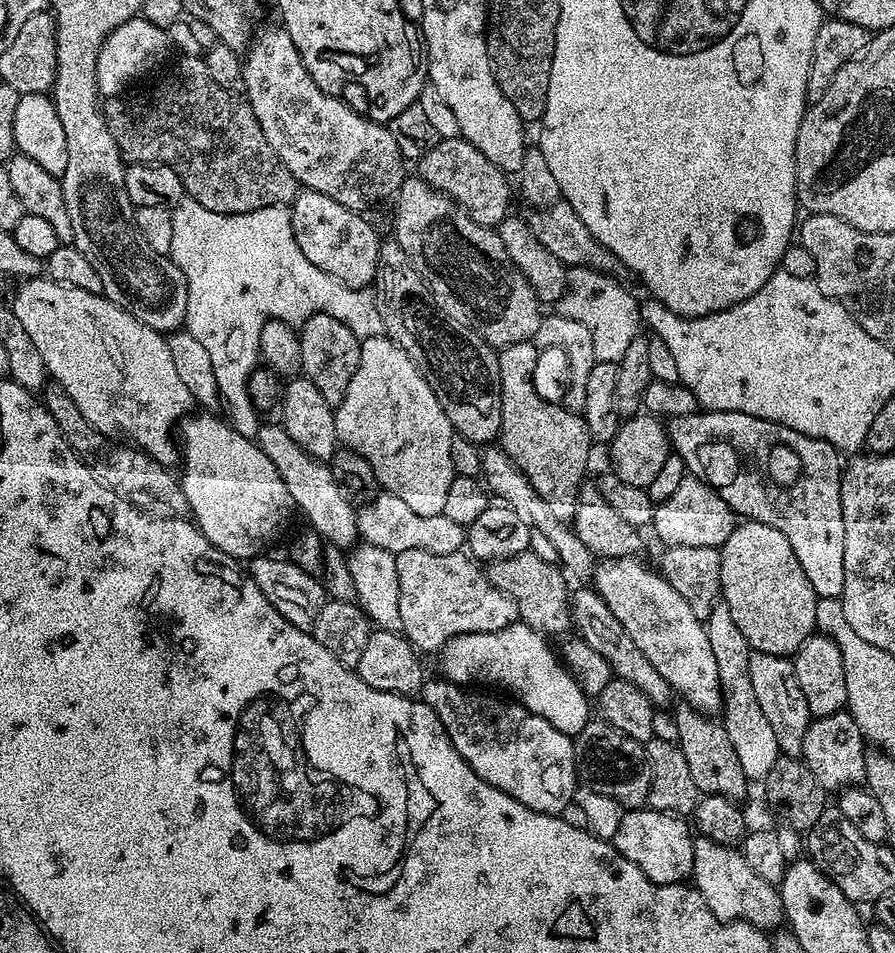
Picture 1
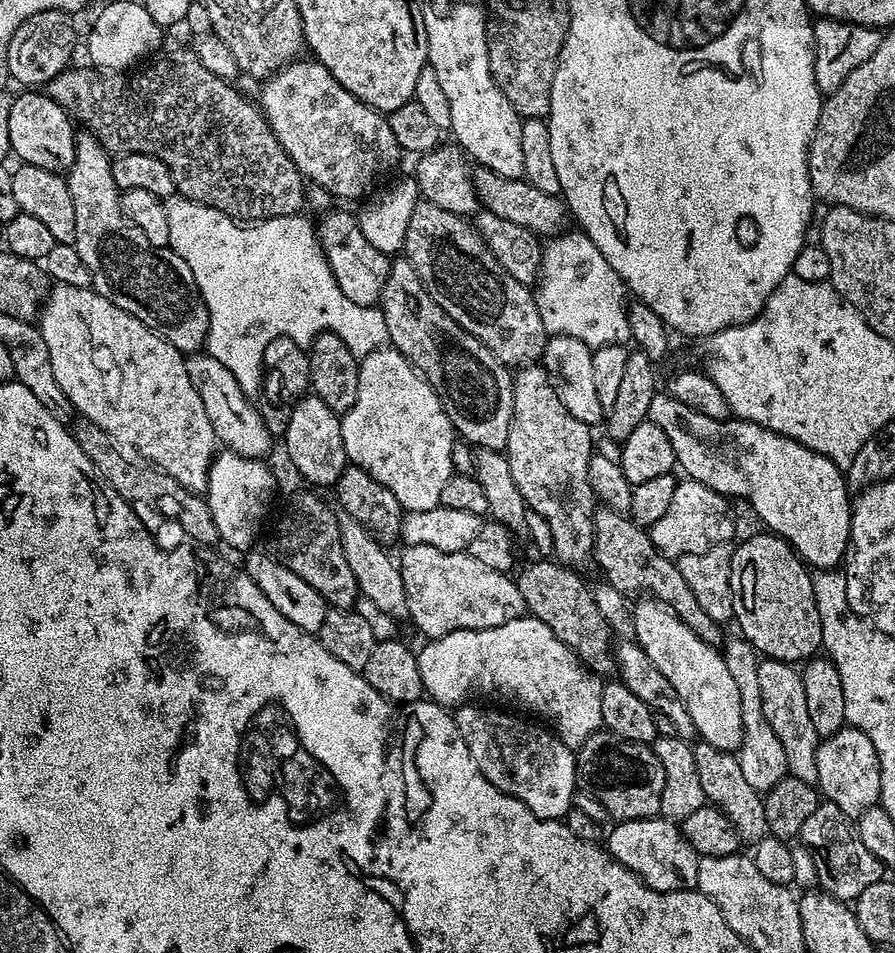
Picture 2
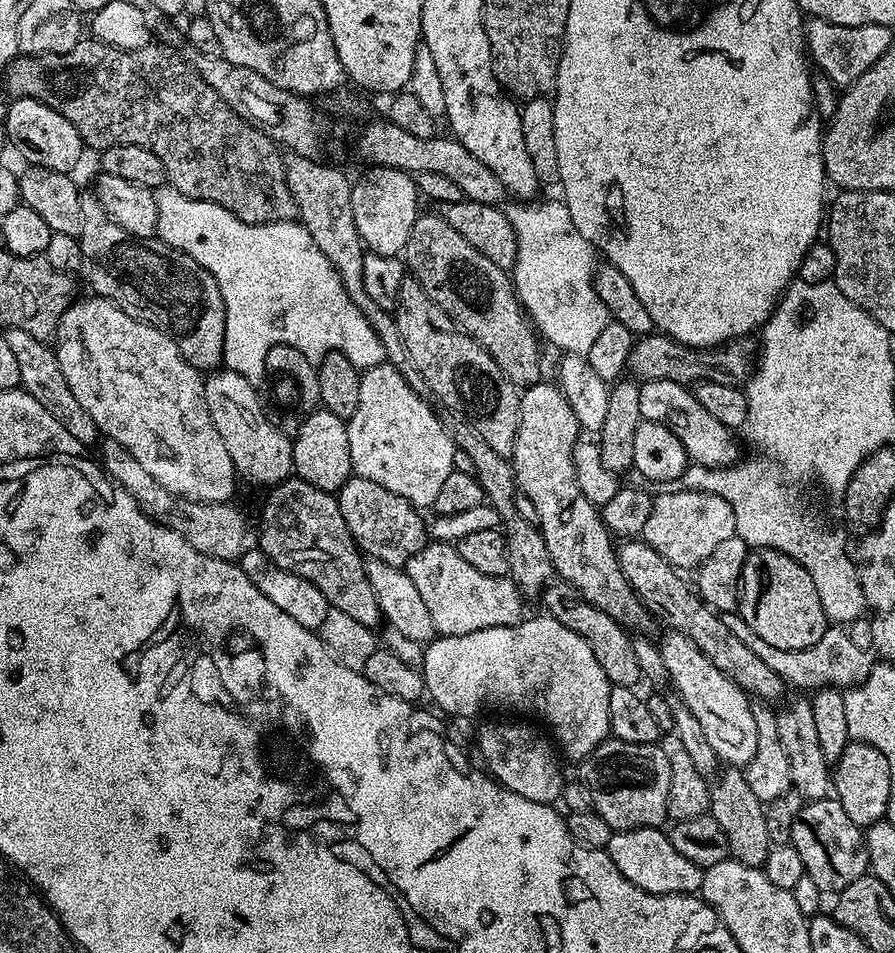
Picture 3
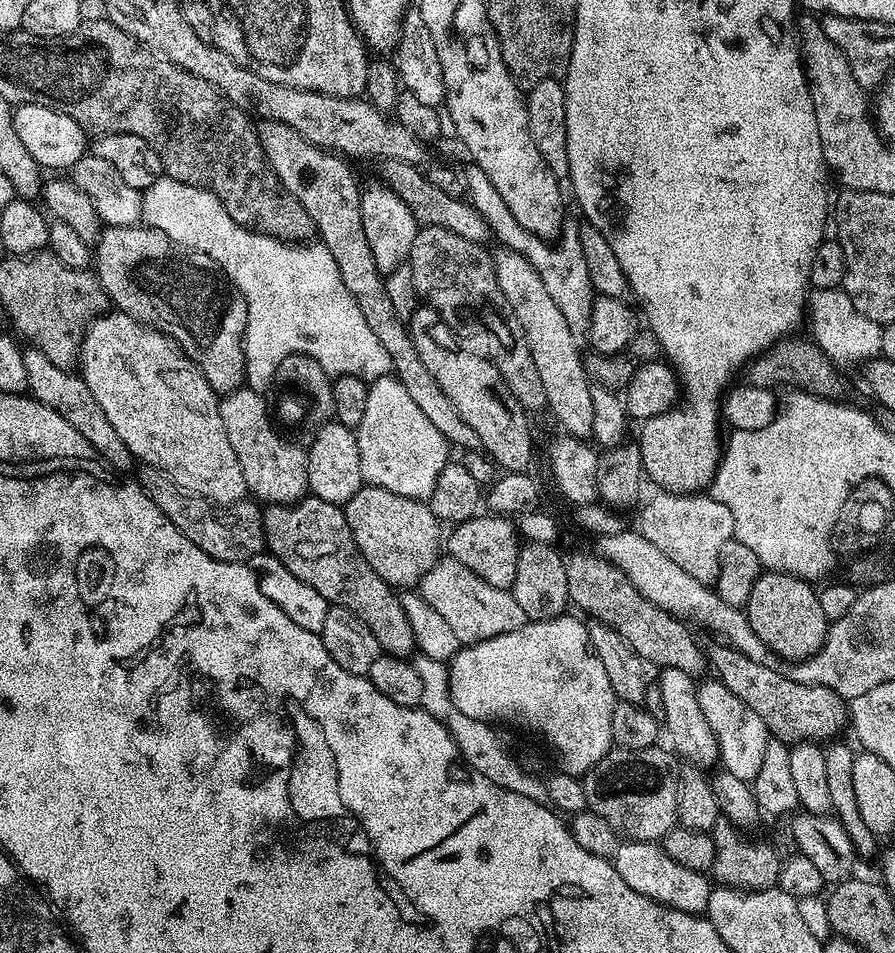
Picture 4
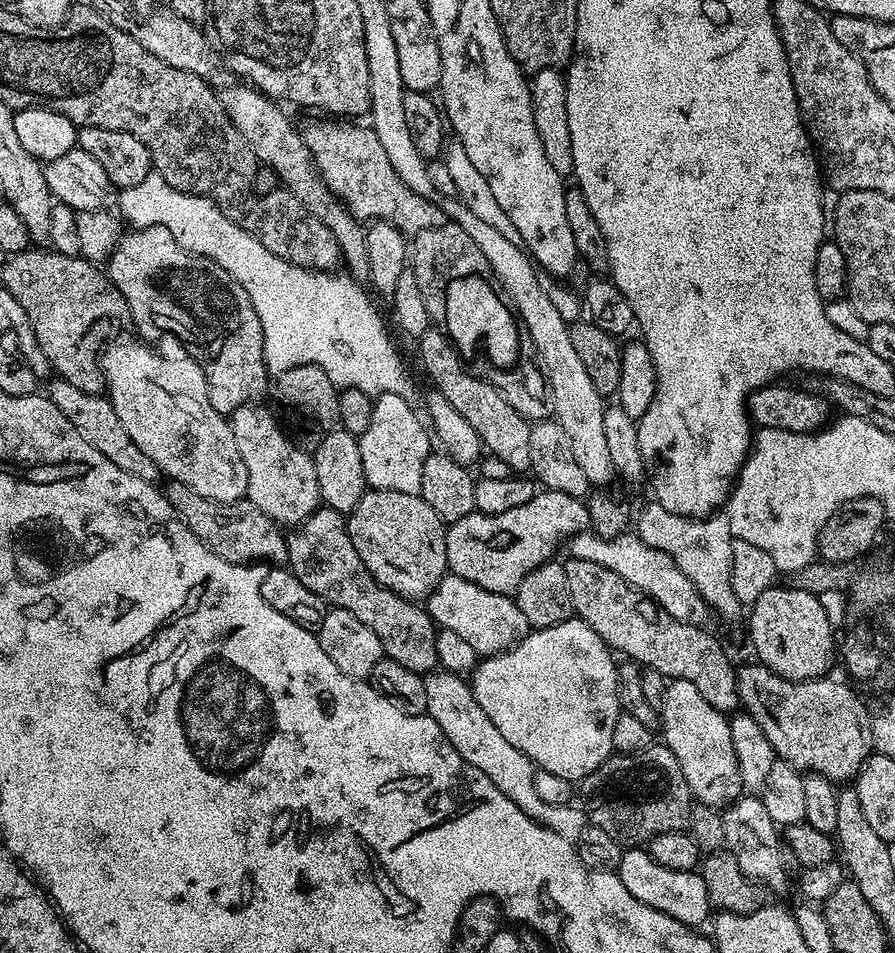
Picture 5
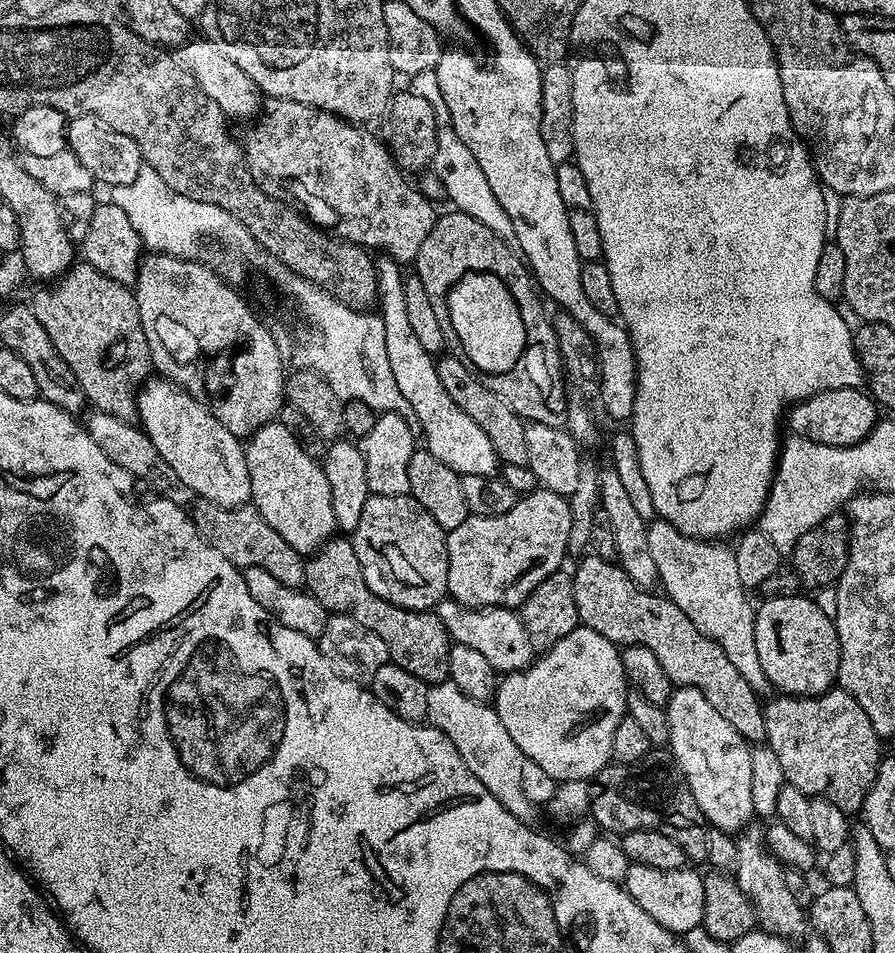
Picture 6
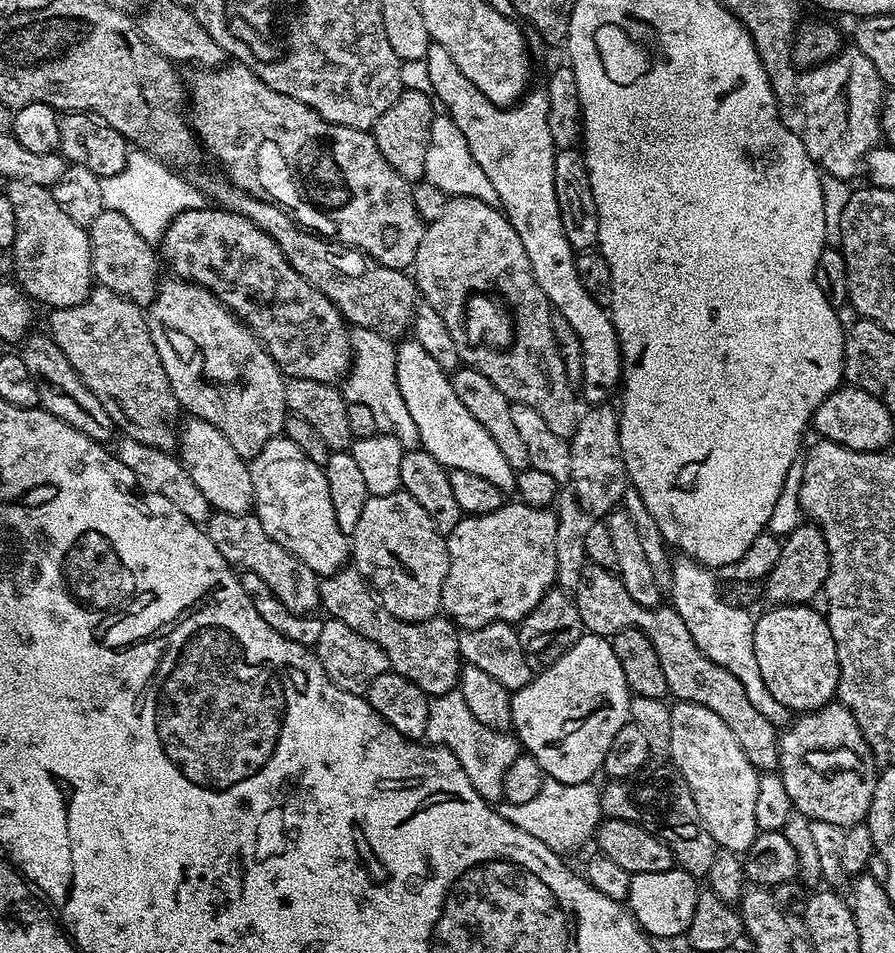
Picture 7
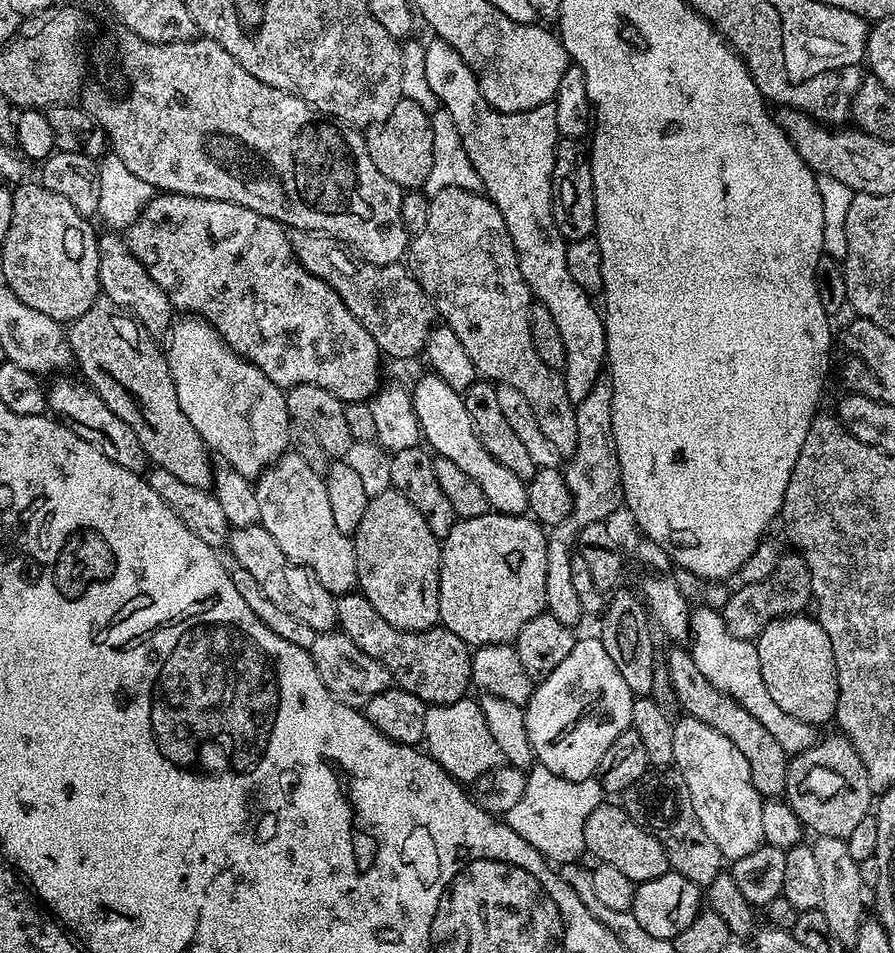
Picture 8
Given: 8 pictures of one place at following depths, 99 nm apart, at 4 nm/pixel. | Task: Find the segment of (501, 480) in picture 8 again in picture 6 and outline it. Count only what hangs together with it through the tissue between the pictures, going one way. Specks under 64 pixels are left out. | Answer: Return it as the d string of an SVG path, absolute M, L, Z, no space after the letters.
M381 255L379 259L375 261L376 290L378 293L378 314L382 318L382 327L386 330L386 358L390 362L390 370L394 370L394 382L398 382L399 399L405 400L412 407L412 412L416 415L417 420L415 423L418 428L418 423L420 423L420 428L424 431L424 440L428 443L425 444L426 451L434 454L434 458L438 458L438 462L446 462L446 466L450 466L450 470L460 473L461 476L466 474L497 475L498 461L494 446L490 446L490 438L486 438L486 434L482 434L482 429L478 427L478 422L474 422L474 418L470 418L470 414L462 414L462 410L458 410L458 406L454 406L450 394L446 394L446 390L442 390L442 382L438 382L438 370L433 353L421 346L418 338L414 335L414 330L410 327L410 318L406 315L405 273L402 271L401 265L385 255Z

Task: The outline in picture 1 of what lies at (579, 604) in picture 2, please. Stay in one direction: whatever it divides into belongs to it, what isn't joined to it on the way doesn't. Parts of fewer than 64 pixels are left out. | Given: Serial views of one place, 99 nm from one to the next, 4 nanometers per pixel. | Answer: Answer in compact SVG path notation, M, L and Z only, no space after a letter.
M526 551L514 554L514 558L491 561L486 571L488 581L498 590L502 590L502 594L506 594L514 602L514 606L518 606L520 620L529 624L535 632L549 637L560 636L573 627L569 604L570 584L564 580L557 565L544 562L536 554Z

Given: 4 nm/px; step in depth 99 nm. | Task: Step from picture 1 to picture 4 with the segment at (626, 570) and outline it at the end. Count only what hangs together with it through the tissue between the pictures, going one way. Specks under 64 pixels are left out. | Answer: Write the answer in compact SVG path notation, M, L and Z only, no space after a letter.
M711 678L696 689L698 706L706 714L706 722L716 731L716 741L720 747L719 763L735 777L751 782L762 768L762 758L766 758L766 746L770 739L770 729L764 719L755 712L738 694L730 694L719 678Z

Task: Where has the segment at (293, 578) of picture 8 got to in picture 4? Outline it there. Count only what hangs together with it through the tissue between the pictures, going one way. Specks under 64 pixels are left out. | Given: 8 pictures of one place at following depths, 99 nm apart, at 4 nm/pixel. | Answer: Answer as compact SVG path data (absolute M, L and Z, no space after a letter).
M147 466L139 470L138 483L144 493L194 541L199 551L210 554L213 560L225 560L231 564L251 561L251 556L265 551L264 517L259 503L245 498L234 504L213 504L185 492L162 470Z

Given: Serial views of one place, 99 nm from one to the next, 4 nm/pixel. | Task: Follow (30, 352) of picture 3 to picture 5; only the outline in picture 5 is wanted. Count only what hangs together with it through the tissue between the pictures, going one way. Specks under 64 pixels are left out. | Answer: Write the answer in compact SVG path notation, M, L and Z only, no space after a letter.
M59 378L53 381L53 384L46 389L48 399L54 402L54 406L58 406L58 410L62 410L62 414L66 414L70 426L74 426L74 430L78 430L78 434L82 434L82 438L86 438L90 446L106 454L106 458L110 458L110 462L114 462L118 470L126 470L126 474L134 474L134 478L142 478L149 482L161 479L160 468L154 462L150 462L150 458L146 458L142 450L138 450L134 438L130 438L130 434L126 432L126 426L122 426L118 414L114 414L114 406L107 395L78 390L78 386L70 386L70 382Z

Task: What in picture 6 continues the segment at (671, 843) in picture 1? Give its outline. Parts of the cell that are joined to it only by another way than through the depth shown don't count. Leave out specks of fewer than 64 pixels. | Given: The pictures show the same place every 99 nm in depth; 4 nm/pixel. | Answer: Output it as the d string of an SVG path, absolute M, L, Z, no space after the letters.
M629 863L622 887L658 926L683 934L704 923L704 876L690 869L685 866L678 870L654 870L654 866Z

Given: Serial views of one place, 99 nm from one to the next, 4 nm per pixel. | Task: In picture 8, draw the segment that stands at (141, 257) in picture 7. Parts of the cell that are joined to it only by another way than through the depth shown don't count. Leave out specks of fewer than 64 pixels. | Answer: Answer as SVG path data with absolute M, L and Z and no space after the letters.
M112 230L105 233L105 236L103 233L98 240L100 246L98 278L101 293L124 311L129 312L153 338L160 338L160 335L163 337L174 323L174 309L170 298L166 298L166 290L162 290L162 286L158 286L158 282L154 282L154 278L146 274L146 266L142 266L142 262L134 258L123 235Z

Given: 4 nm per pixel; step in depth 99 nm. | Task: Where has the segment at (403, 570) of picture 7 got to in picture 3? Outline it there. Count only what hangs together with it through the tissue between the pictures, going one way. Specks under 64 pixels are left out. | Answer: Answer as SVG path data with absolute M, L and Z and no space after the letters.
M353 475L340 487L338 493L342 518L346 518L352 539L365 557L380 559L390 566L407 565L408 560L426 543L426 520L406 498L370 482L370 478Z

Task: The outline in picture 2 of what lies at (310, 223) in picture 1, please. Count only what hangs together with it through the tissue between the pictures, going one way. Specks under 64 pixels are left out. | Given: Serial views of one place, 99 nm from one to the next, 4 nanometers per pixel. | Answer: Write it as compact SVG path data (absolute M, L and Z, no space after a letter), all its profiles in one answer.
M328 210L315 225L316 238L320 242L320 249L324 252L326 262L338 282L338 290L350 298L350 302L358 302L358 306L377 307L380 295L386 286L386 278L390 274L392 260L389 253L375 248L362 234L359 219L348 212Z

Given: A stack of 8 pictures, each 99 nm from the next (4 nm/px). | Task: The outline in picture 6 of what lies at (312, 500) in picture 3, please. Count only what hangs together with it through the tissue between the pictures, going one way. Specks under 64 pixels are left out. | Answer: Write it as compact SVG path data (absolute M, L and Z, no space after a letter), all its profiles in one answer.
M337 534L305 559L304 588L318 598L330 614L349 616L354 622L362 622L366 630L374 630L374 634L386 642L389 661L402 666L402 670L410 670L414 678L422 678L429 686L449 679L452 644L435 611L408 612L378 598L378 594L366 586L366 578L362 578L362 566L358 554L354 554L351 539Z

